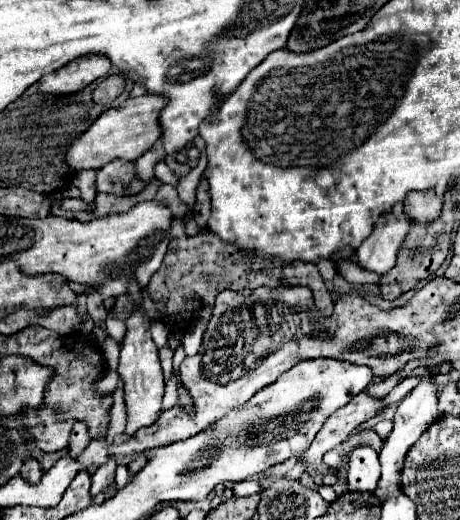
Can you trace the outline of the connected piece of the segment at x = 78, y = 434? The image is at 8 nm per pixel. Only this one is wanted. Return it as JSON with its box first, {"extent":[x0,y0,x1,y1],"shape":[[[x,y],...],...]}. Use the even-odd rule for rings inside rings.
{"extent":[69,421,91,455],"shape":[[[75,421],[73,431],[71,431],[69,453],[71,453],[71,455],[79,455],[79,453],[85,449],[85,445],[89,445],[89,441],[91,441],[91,437],[89,437],[89,429],[87,429],[87,425],[81,423],[81,421]]]}

